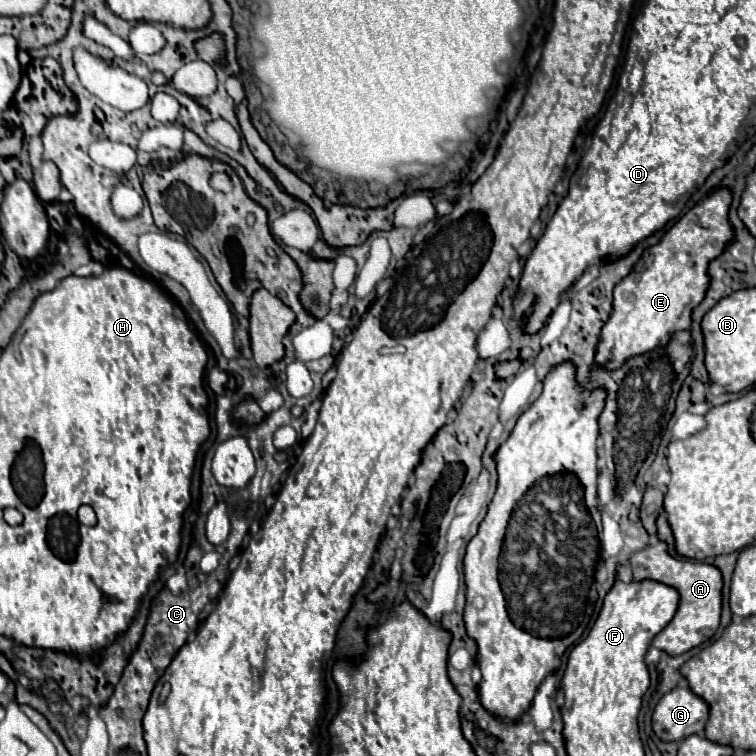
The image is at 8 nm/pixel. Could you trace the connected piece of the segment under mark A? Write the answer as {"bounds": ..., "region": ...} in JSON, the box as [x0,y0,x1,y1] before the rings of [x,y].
{"bounds":[631,542,721,656],"region":[[[651,542],[643,550],[637,550],[631,556],[633,580],[655,580],[667,584],[679,592],[679,608],[673,620],[653,638],[653,646],[663,650],[669,656],[679,656],[703,642],[707,642],[719,628],[721,618],[721,572],[715,566],[703,562],[689,562],[681,558],[673,558],[667,554],[665,542]]]}

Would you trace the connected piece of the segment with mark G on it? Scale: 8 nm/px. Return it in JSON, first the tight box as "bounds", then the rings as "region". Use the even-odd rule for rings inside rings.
{"bounds":[653,688,709,742],"region":[[[677,688],[677,690],[667,692],[659,700],[659,704],[655,706],[655,712],[653,712],[653,732],[663,742],[679,742],[679,740],[683,740],[687,736],[701,734],[703,728],[705,728],[707,718],[709,718],[707,704],[699,696],[695,696],[689,688]]]}

